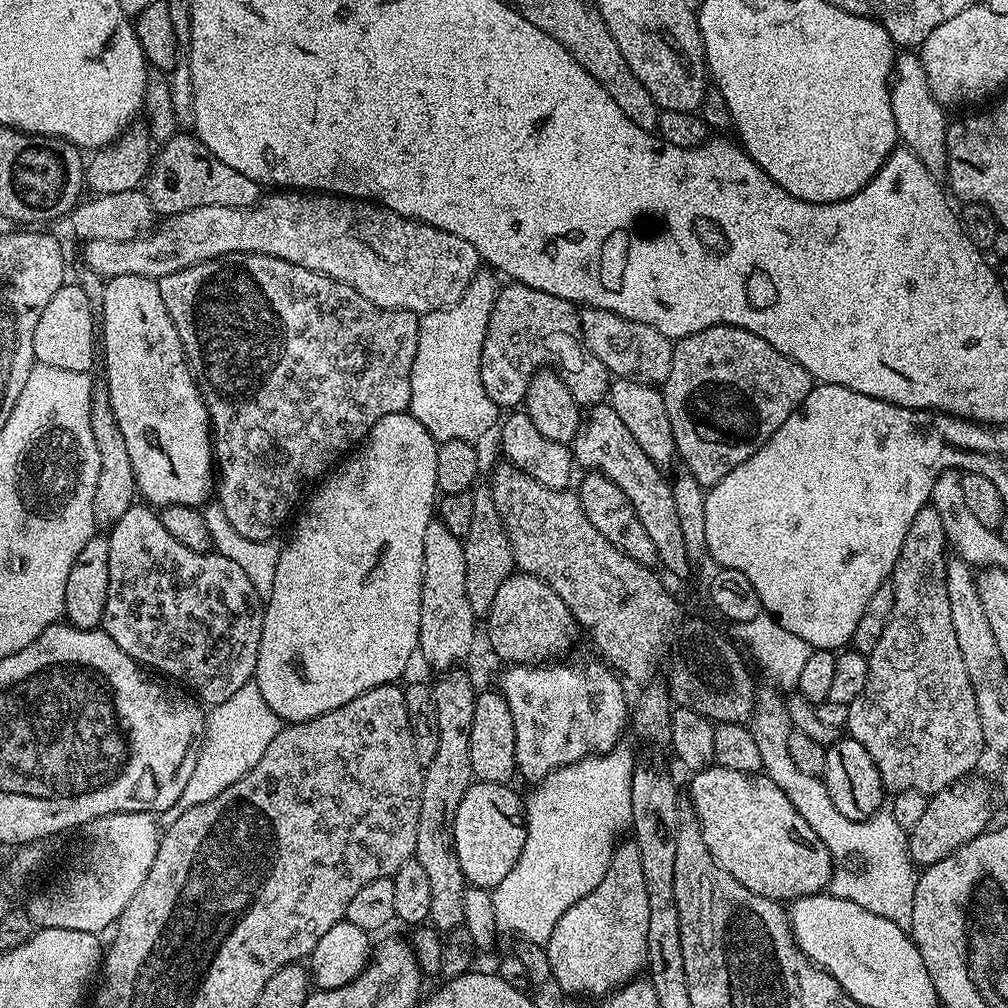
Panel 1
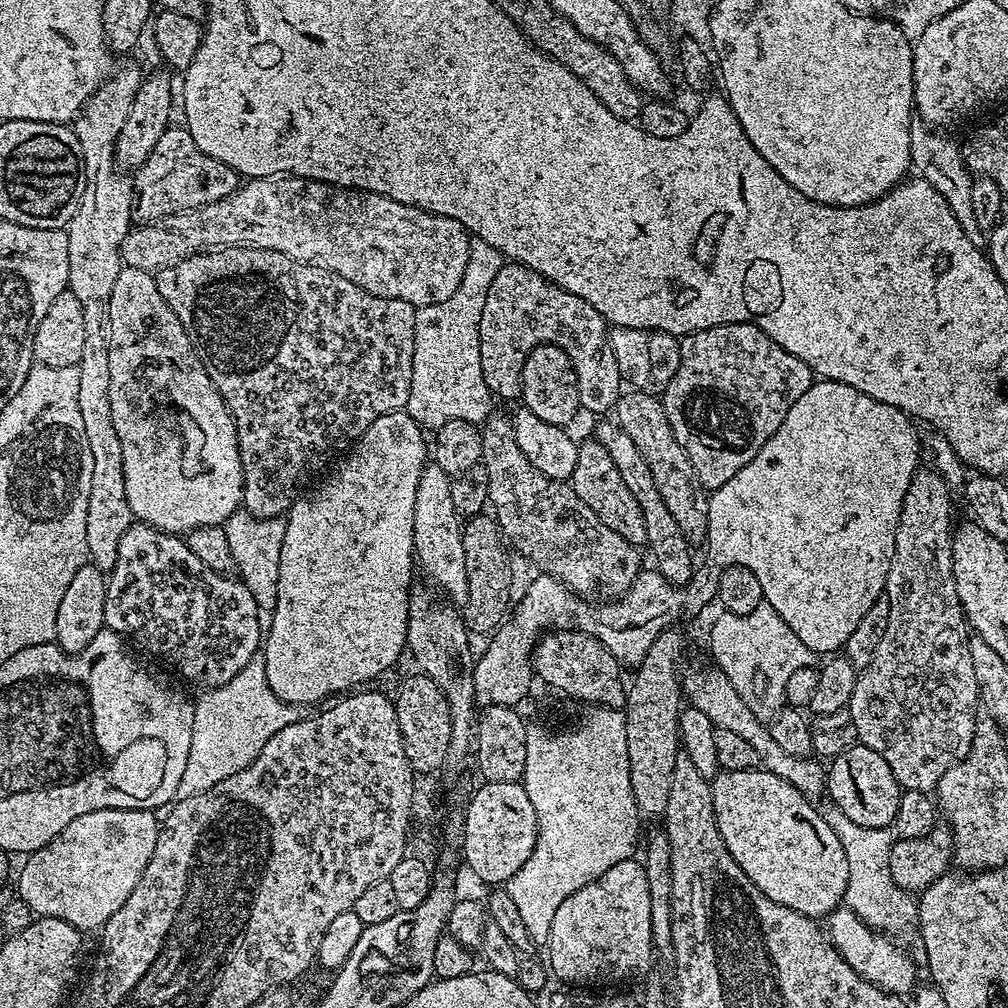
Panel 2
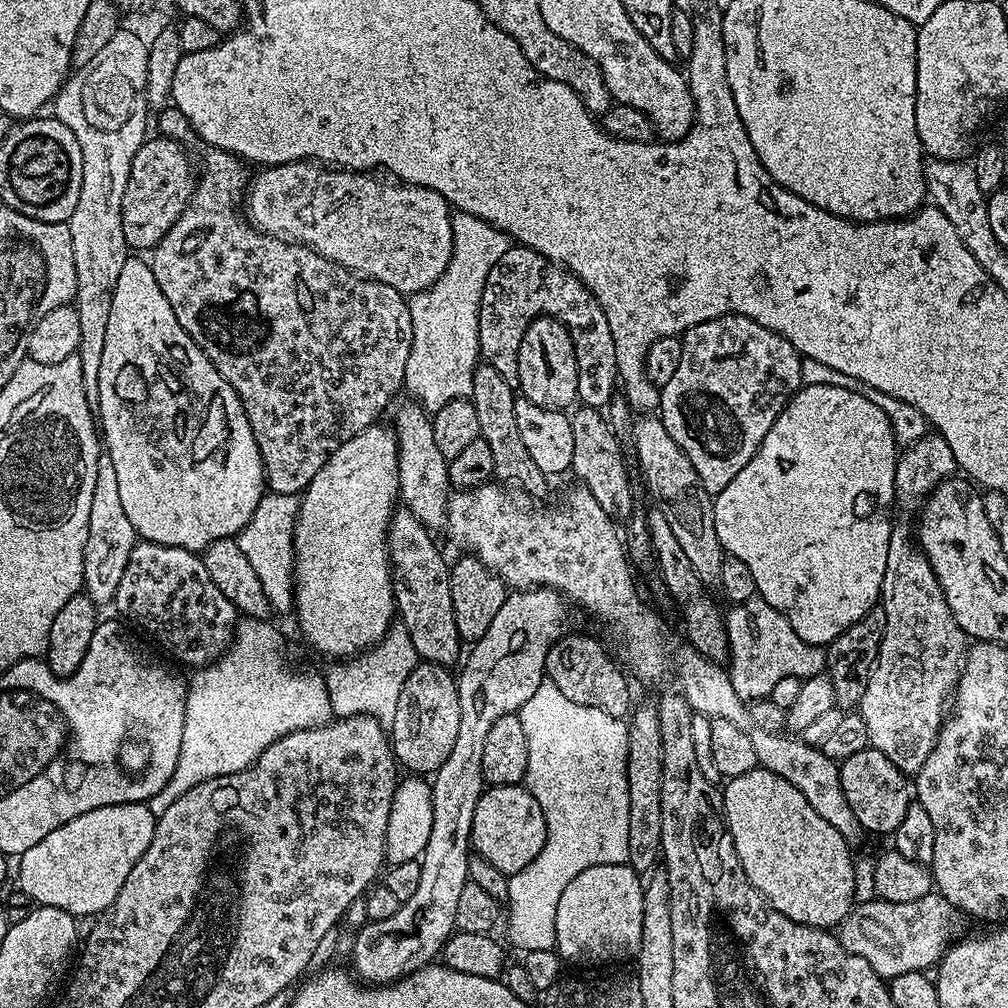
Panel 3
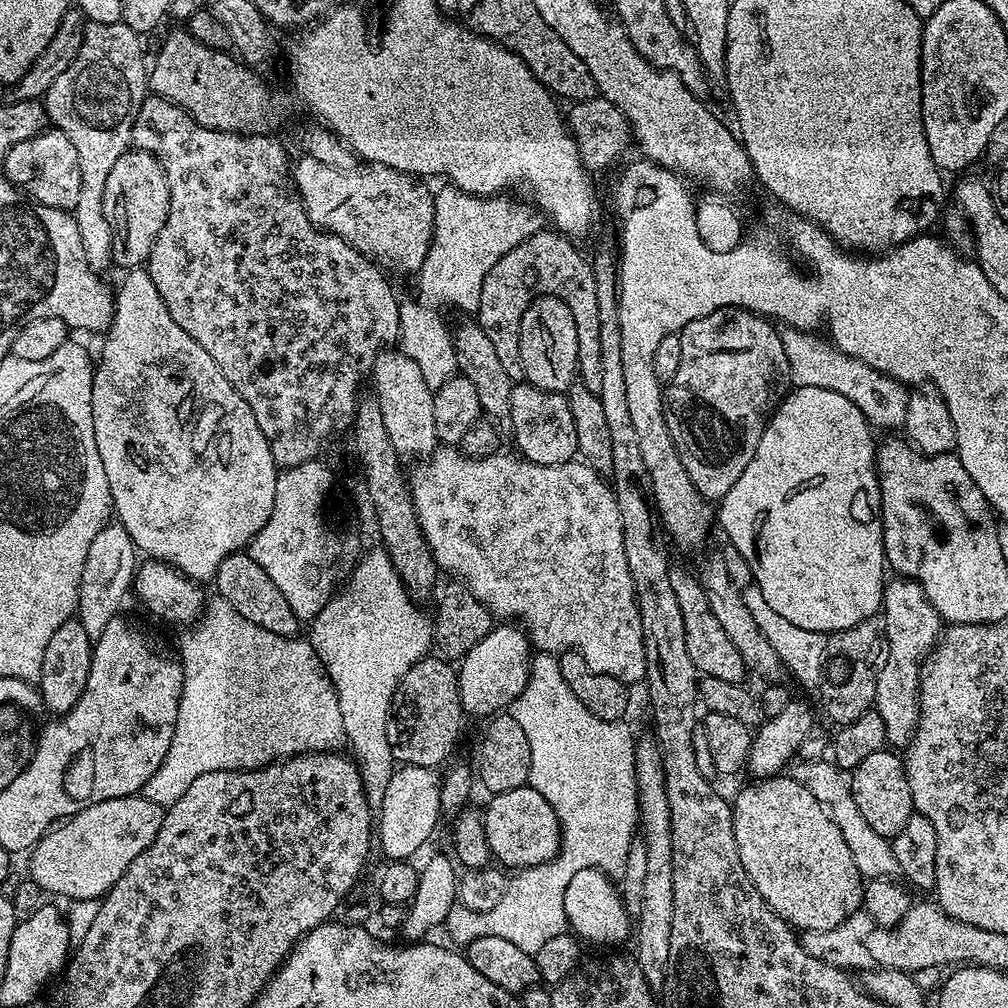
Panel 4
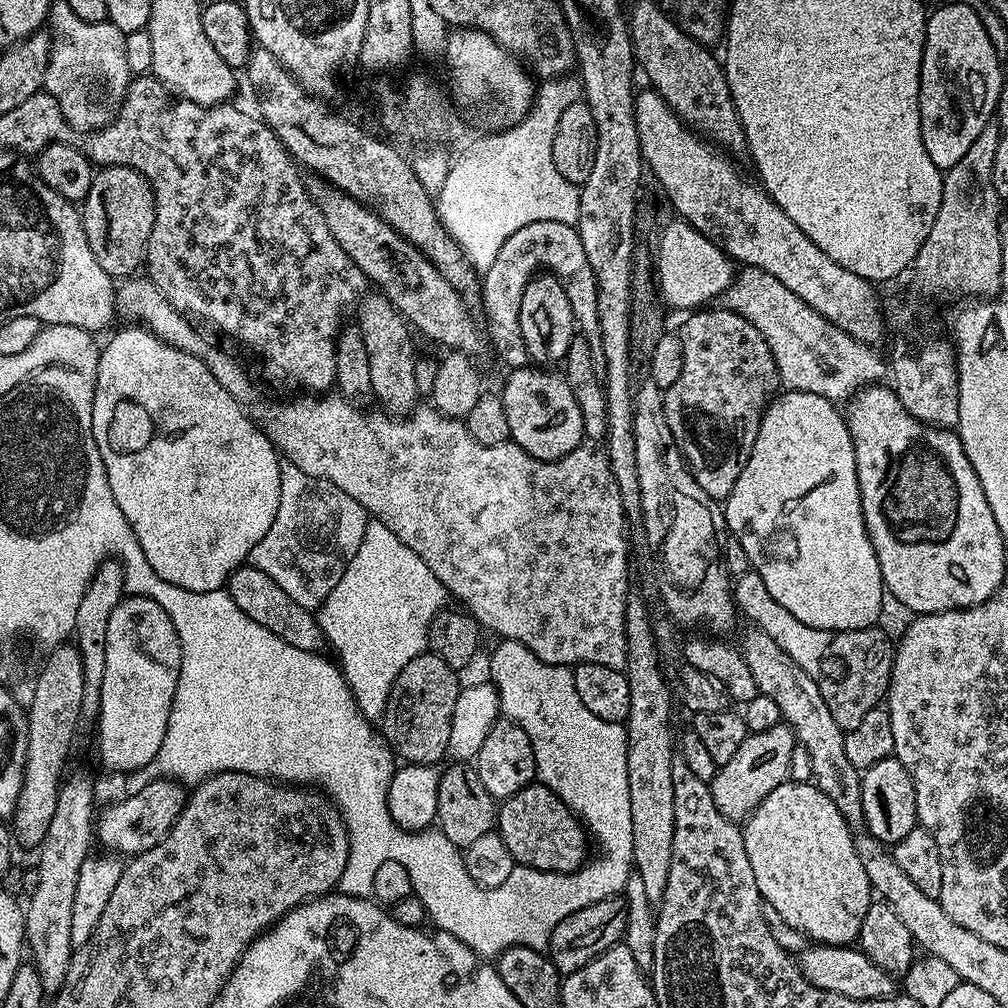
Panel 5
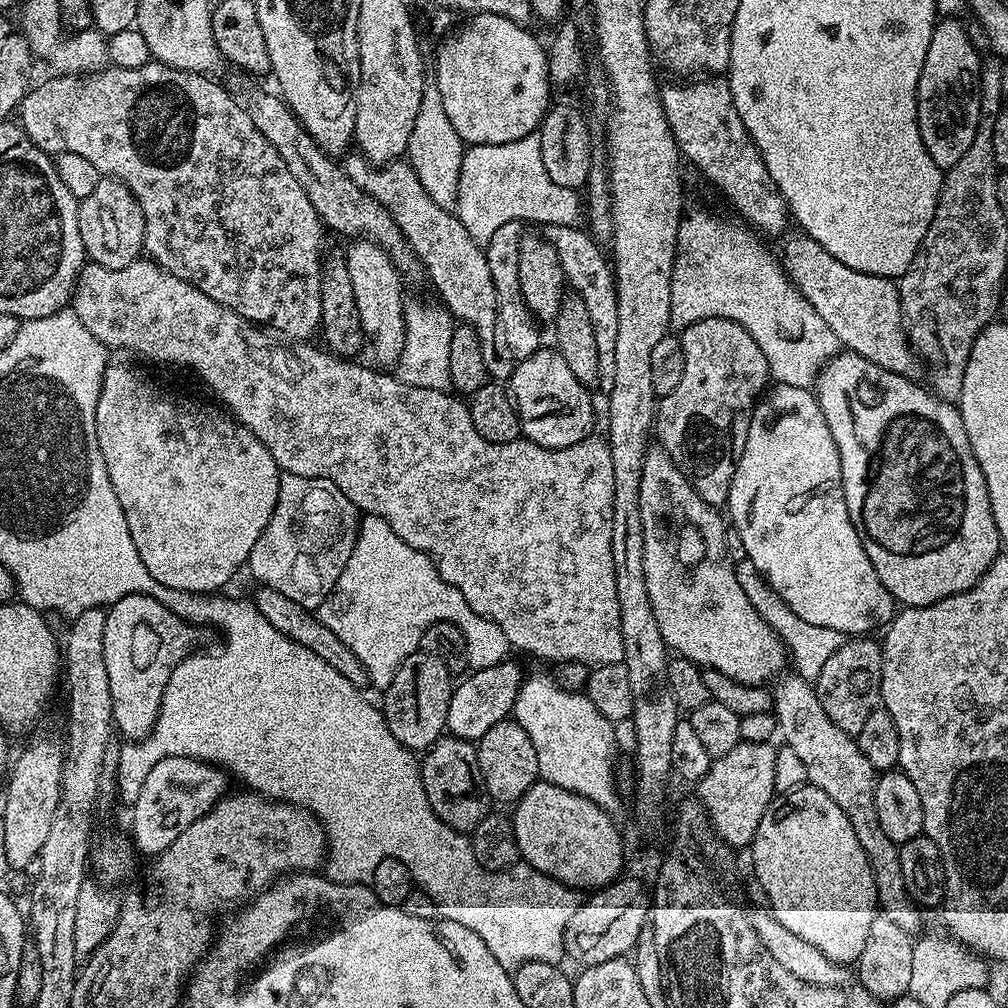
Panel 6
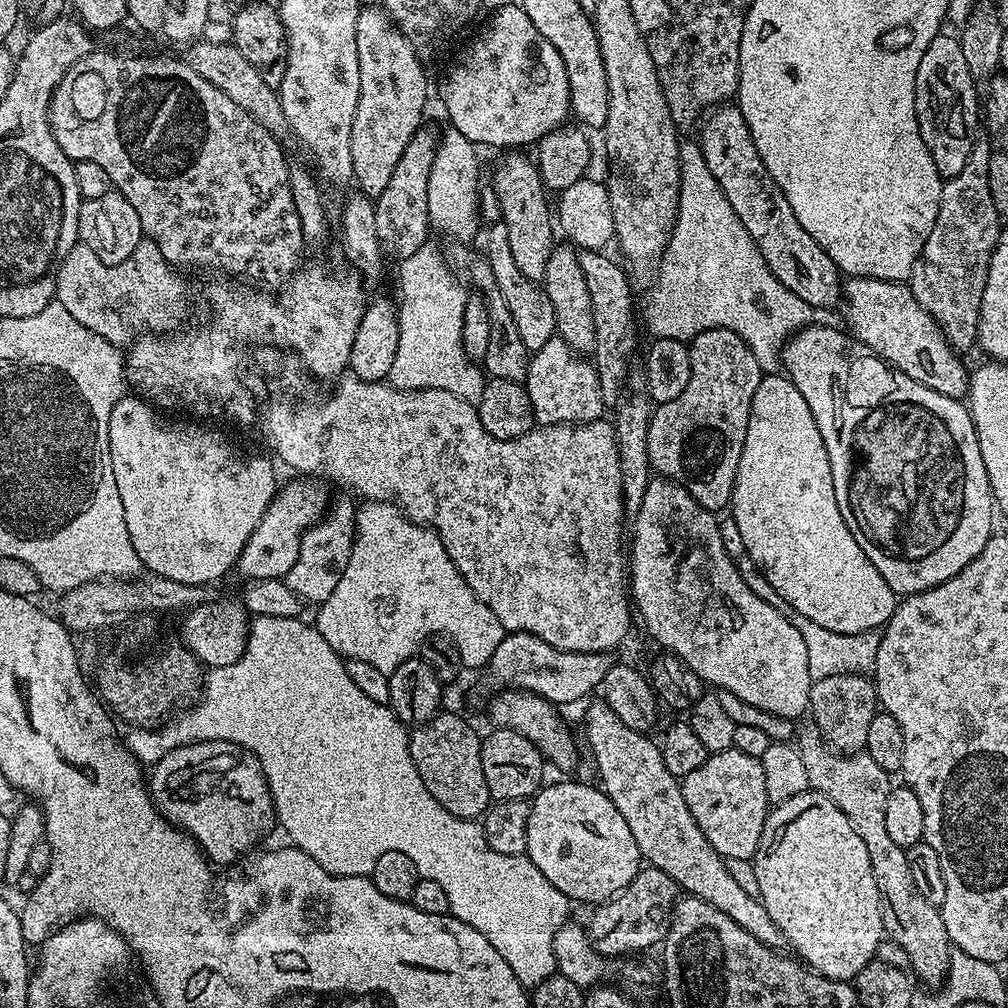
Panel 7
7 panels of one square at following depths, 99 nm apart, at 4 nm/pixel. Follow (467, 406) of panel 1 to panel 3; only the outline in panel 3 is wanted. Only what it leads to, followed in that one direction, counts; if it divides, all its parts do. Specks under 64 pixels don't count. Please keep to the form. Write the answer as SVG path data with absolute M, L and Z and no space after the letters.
M453 211L452 233L452 257L442 278L426 290L411 293L408 300L412 349L410 358L406 358L404 388L429 414L442 410L446 402L471 397L474 374L481 359L478 314L482 290L486 290L490 270L494 270L498 258L510 247L510 237L506 233L482 218L474 218L474 214Z

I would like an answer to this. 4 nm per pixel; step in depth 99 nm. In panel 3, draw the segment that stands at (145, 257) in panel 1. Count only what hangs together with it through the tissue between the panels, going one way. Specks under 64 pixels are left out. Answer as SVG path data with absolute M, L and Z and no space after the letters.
M295 160L257 172L260 173L251 177L246 192L246 216L267 236L303 244L358 276L394 286L394 290L405 294L426 290L442 278L454 246L452 212L448 200L433 188L403 182L384 184L385 177L380 174L350 172L311 160Z

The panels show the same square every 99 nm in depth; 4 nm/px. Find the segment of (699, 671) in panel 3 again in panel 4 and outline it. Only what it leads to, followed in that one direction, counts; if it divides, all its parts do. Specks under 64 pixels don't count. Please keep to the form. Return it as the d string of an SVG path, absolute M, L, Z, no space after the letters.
M831 759L822 760L800 760L793 763L790 768L792 779L798 781L818 802L826 809L828 816L842 830L842 838L846 838L846 846L854 858L854 866L858 866L861 877L865 881L886 880L895 877L899 873L898 858L894 858L892 841L889 837L878 834L866 822L862 810L858 810L858 802L854 802L852 793L852 778L847 771L833 763Z

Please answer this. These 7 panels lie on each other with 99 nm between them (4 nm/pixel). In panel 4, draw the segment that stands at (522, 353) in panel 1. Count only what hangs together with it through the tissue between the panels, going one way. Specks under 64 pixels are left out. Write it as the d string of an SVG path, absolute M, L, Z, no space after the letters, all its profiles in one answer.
M541 230L526 238L510 254L494 262L494 270L486 274L482 282L482 298L478 309L478 322L486 330L486 338L494 346L503 369L511 377L517 375L520 366L520 323L526 306L538 294L553 294L565 300L575 316L578 326L578 342L581 353L592 352L593 389L602 386L602 345L598 338L598 310L596 296L592 293L594 274L591 263L575 248L569 237L555 230Z

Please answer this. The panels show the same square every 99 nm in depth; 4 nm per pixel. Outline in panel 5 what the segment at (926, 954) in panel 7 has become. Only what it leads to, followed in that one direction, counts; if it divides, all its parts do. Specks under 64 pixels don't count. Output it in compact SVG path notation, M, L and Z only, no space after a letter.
M755 626L749 629L744 641L738 644L738 651L746 666L750 666L750 674L754 674L754 682L758 682L760 687L760 695L771 698L776 703L781 721L792 729L797 745L806 750L816 787L828 795L834 806L838 806L842 818L849 826L863 825L864 811L860 789L862 772L846 758L846 749L843 746L845 729L840 728L838 722L834 722L829 708L826 707L826 698L822 698L817 677L806 674L806 670L802 670L802 666L798 666L798 662L794 662L790 654L786 654L786 650L782 650L782 646L778 646L778 642L770 638L770 634Z

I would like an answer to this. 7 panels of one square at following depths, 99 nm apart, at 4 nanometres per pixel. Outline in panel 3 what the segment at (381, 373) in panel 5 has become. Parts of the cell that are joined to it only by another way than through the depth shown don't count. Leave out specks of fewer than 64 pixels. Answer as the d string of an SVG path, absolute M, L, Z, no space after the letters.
M415 402L407 403L397 410L396 424L394 423L398 442L399 499L403 507L408 508L422 526L436 534L439 533L439 528L441 531L448 527L449 460L444 457L442 450L438 450L438 442L434 442L434 426L429 413Z

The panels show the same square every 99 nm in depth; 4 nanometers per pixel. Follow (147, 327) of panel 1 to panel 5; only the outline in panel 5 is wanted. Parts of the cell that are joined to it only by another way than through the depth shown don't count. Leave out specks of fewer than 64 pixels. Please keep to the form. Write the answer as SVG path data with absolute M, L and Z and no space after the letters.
M124 326L117 336L112 336L100 349L98 362L98 378L92 403L92 433L98 446L98 454L104 463L106 478L110 482L110 490L114 494L114 502L118 502L118 510L130 522L134 530L134 538L138 538L138 546L142 546L142 554L146 554L146 562L154 566L154 574L174 586L182 586L182 590L209 592L227 585L232 572L241 567L251 557L254 546L266 538L266 530L270 530L274 522L274 514L278 514L278 502L282 482L280 481L281 457L272 444L272 440L251 415L243 412L241 401L235 400L224 389L222 382L210 374L201 357L193 352L183 352L159 340L153 332L143 326Z

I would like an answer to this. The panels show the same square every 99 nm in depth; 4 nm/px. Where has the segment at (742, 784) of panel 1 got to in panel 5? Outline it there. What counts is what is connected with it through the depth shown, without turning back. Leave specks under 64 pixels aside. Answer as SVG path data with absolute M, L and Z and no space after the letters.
M812 782L779 784L743 821L742 831L746 858L750 858L750 870L754 870L762 900L774 906L784 921L812 942L848 946L859 937L862 918L866 918L866 910L874 902L872 883L862 870L853 829L822 789Z

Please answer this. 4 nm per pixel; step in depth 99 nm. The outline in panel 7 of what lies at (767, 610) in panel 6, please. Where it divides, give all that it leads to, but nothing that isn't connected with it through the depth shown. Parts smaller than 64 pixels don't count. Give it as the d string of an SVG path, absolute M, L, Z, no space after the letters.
M747 554L736 561L736 569L742 574L742 582L746 582L746 586L750 586L750 590L754 590L758 598L762 598L762 602L770 602L770 606L774 606L778 614L782 614L790 622L794 622L794 626L798 626L798 634L807 636L806 658L810 661L810 674L813 680L830 678L830 674L850 674L851 672L868 674L875 669L880 645L879 631L838 634L834 630L826 630L826 626L818 626L818 622L810 622L810 618L798 614L798 610L794 610L794 606L790 606L790 602L786 602L786 598L782 598L782 594L778 594L778 590L774 590L770 582L766 582L762 570Z

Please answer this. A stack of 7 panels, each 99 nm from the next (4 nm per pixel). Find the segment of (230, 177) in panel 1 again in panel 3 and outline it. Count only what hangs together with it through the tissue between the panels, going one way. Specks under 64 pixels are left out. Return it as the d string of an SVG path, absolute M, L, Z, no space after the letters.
M159 134L145 139L143 146L134 154L134 162L130 166L130 178L126 182L126 190L122 194L122 234L126 238L129 249L145 248L151 250L156 247L163 236L178 222L182 210L186 210L188 200L192 196L194 187L194 168L184 153L185 145L179 140L169 140Z

